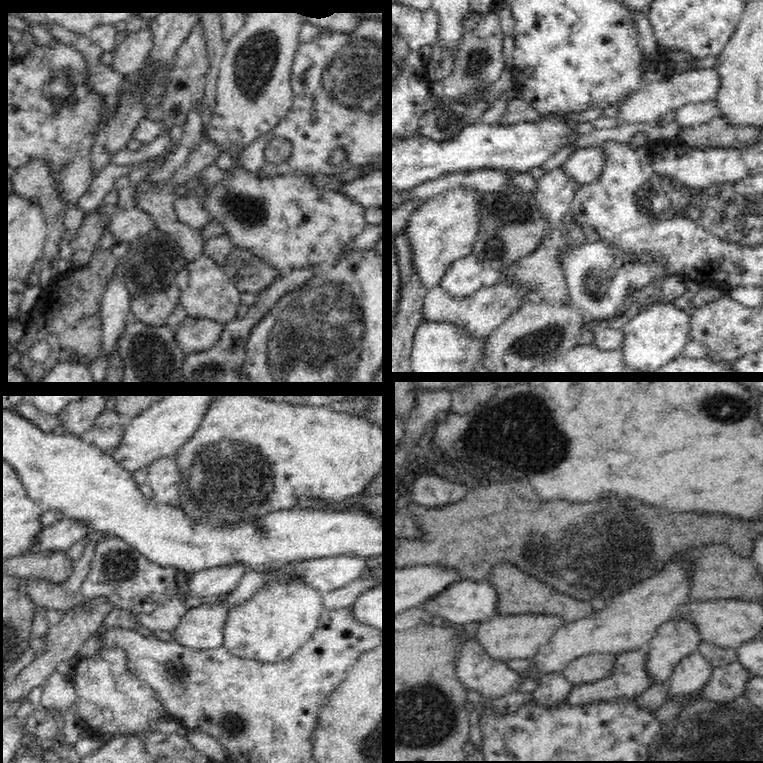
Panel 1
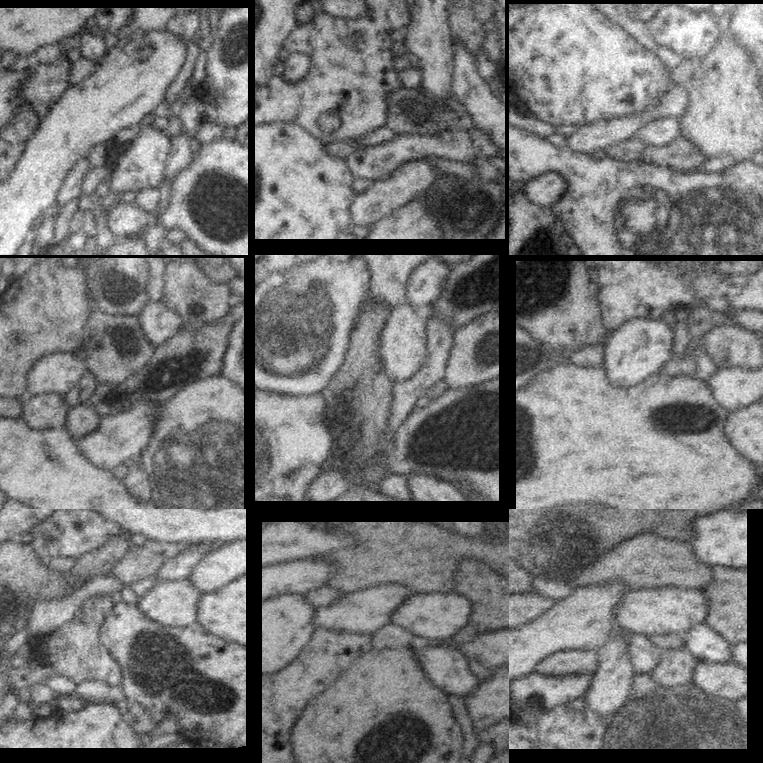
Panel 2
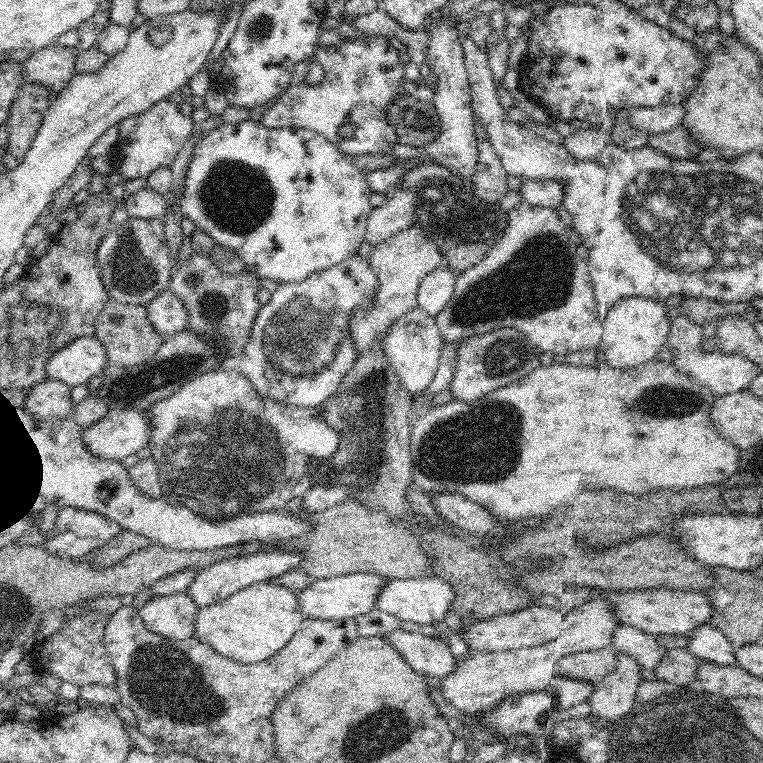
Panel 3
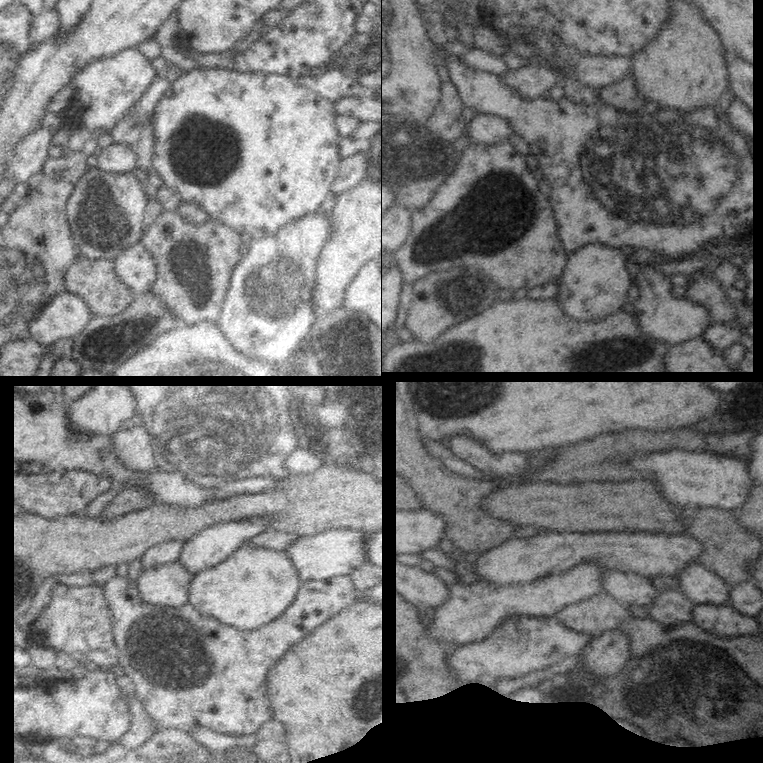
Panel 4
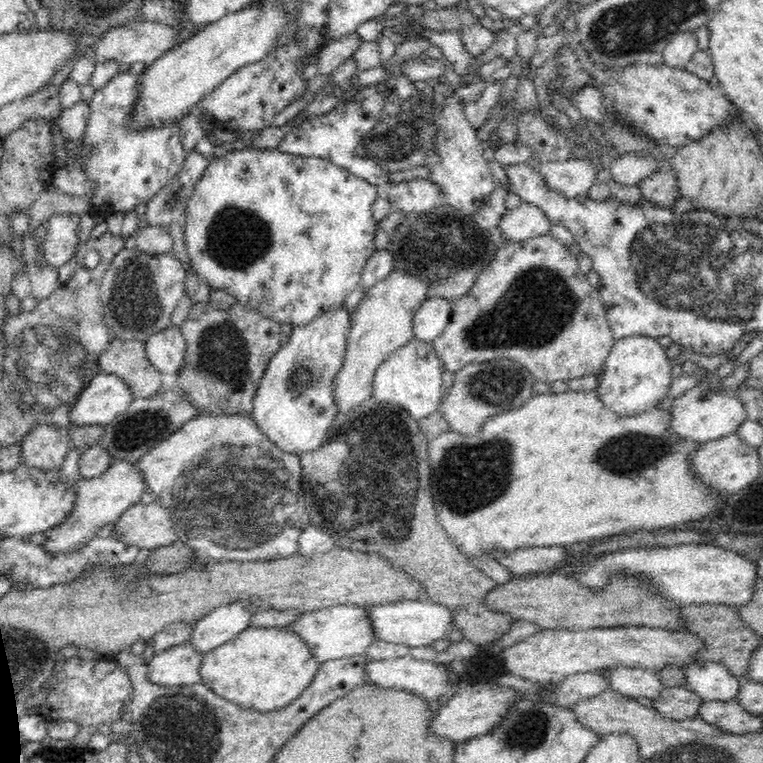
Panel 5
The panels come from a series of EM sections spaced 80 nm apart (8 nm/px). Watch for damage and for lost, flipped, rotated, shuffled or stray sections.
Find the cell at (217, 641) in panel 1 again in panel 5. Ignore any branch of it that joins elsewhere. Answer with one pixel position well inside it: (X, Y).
(180, 666)

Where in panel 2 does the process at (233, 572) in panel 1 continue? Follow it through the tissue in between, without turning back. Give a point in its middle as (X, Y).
(181, 566)

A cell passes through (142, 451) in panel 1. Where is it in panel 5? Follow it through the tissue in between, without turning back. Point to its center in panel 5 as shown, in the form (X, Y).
(100, 501)

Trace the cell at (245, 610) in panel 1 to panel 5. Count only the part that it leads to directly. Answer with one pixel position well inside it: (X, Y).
(264, 669)

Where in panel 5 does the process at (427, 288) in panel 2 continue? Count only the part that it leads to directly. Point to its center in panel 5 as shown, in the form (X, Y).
(432, 319)

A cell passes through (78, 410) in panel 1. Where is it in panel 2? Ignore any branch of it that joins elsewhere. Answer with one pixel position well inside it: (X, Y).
(40, 412)

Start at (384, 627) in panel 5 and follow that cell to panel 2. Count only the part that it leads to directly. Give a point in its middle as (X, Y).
(435, 616)

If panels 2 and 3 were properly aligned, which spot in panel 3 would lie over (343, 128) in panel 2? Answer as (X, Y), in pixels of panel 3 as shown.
(359, 142)

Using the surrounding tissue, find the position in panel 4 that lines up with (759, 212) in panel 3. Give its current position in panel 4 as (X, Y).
(720, 155)

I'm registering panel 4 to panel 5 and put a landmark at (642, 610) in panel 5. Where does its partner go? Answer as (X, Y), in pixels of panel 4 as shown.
(622, 515)

